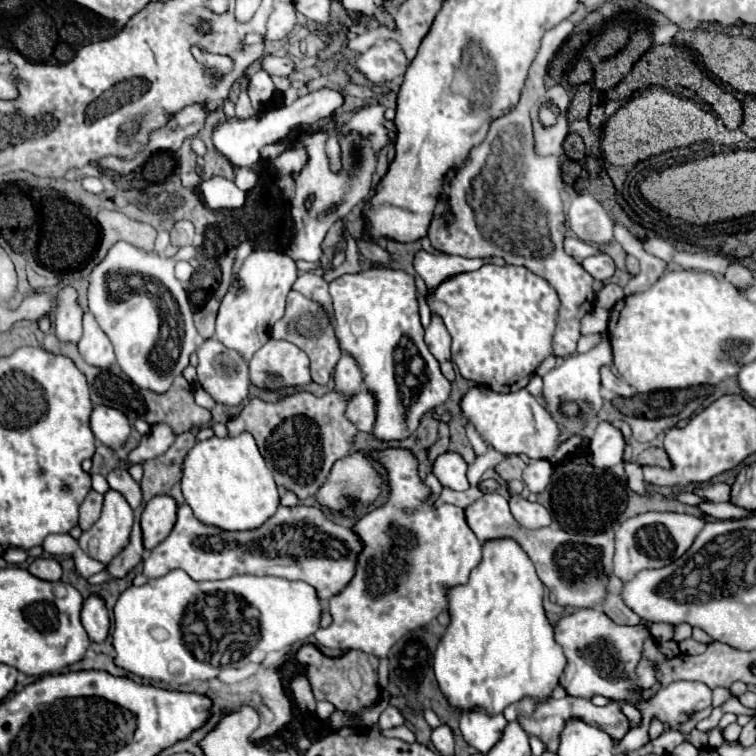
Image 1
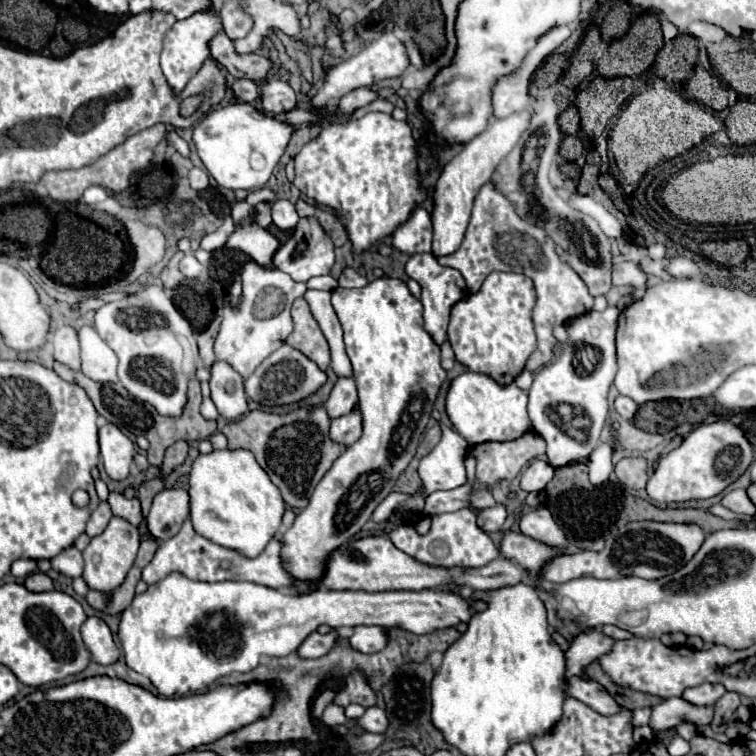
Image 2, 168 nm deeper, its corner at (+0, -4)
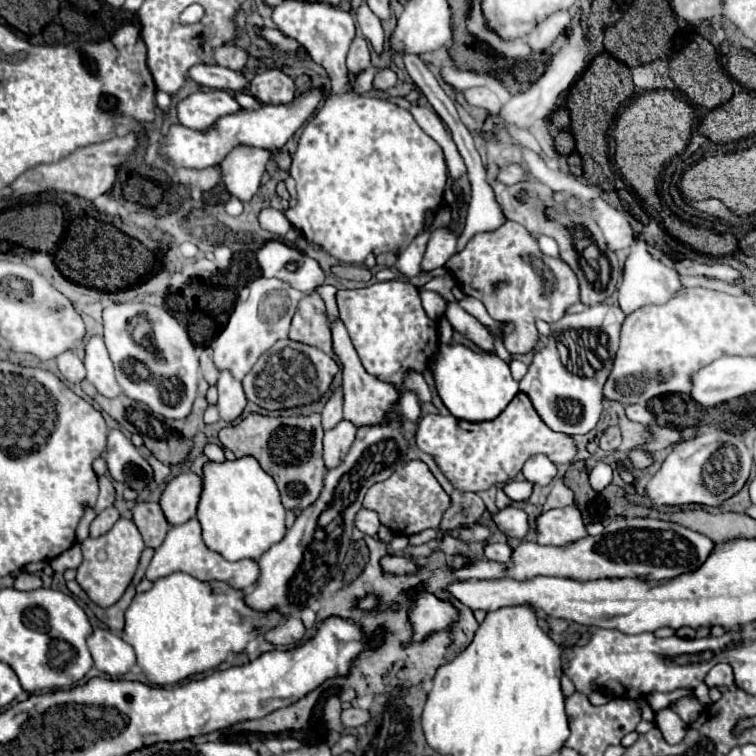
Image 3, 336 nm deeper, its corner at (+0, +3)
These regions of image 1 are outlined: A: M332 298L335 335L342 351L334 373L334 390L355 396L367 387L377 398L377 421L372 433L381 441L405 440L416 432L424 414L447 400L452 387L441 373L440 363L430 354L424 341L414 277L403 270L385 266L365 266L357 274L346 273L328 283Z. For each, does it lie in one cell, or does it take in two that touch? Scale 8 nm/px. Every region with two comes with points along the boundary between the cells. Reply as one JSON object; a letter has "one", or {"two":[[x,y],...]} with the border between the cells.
{"A":{"two":[[342,351],[346,351],[360,367],[364,386]]}}

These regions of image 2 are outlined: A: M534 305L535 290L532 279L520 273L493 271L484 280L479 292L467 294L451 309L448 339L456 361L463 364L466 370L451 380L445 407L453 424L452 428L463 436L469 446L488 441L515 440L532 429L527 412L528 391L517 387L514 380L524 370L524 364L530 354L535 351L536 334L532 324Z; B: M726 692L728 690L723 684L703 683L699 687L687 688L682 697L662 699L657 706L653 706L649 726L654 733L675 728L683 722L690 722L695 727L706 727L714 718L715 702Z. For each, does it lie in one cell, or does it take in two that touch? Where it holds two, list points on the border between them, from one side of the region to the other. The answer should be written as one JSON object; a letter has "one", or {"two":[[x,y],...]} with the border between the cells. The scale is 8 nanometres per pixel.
{"A":{"two":[[466,369],[486,373],[502,384],[513,381]]},"B":{"two":[[681,697],[697,705],[713,707]]}}

